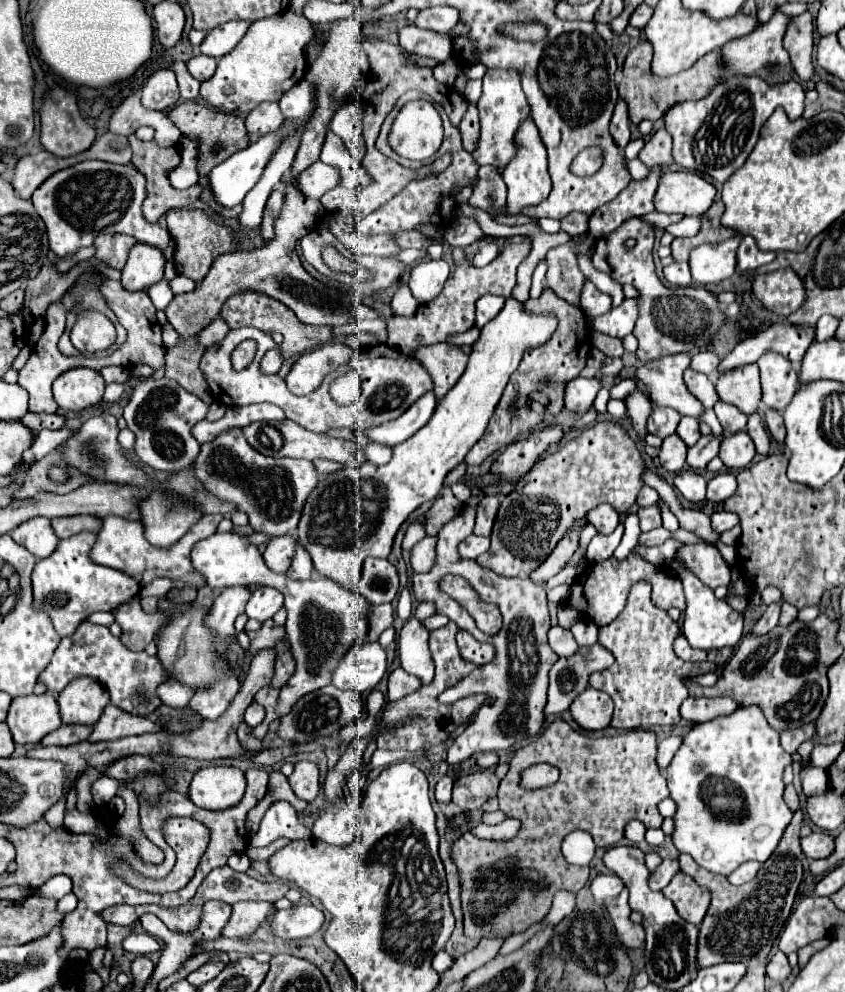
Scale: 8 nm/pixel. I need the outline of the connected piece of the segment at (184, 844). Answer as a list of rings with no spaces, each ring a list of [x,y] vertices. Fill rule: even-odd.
[[[166,818],[166,822],[162,824],[162,836],[166,838],[168,846],[170,846],[170,848],[176,852],[176,856],[178,856],[176,868],[172,868],[172,872],[170,872],[166,878],[152,880],[152,878],[138,876],[138,874],[130,868],[130,864],[126,864],[126,862],[116,862],[116,864],[112,864],[112,866],[110,866],[110,868],[112,868],[112,874],[114,874],[118,880],[122,880],[122,882],[126,882],[126,884],[130,884],[130,886],[134,886],[134,888],[138,888],[138,890],[154,892],[154,894],[166,894],[166,892],[176,892],[176,890],[184,888],[184,886],[190,882],[190,878],[194,876],[196,866],[198,866],[198,862],[200,862],[200,858],[202,858],[202,854],[204,854],[204,850],[206,850],[206,842],[208,842],[208,838],[210,838],[210,836],[208,836],[208,830],[206,830],[206,826],[202,826],[200,822],[194,822],[192,818]]]

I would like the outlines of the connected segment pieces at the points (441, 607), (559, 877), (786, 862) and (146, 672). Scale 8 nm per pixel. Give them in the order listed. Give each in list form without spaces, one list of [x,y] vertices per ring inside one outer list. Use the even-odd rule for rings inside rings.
[[[464,504],[460,508],[460,512],[440,528],[440,532],[436,536],[438,538],[436,562],[430,568],[430,572],[412,576],[412,590],[414,590],[414,596],[418,602],[432,602],[436,606],[436,612],[446,614],[452,622],[458,624],[458,628],[468,630],[476,640],[488,642],[496,650],[492,662],[472,670],[468,676],[464,676],[460,680],[460,686],[446,688],[438,696],[440,704],[452,704],[458,698],[466,698],[476,692],[482,692],[492,700],[490,704],[488,702],[482,704],[482,708],[478,710],[476,722],[470,724],[448,748],[450,764],[458,764],[478,752],[508,750],[512,744],[538,734],[542,728],[542,722],[544,722],[542,708],[546,706],[548,672],[554,666],[554,662],[558,660],[556,652],[548,646],[548,640],[546,640],[546,634],[550,630],[550,616],[548,616],[544,588],[526,576],[524,578],[522,576],[516,576],[516,578],[498,576],[498,574],[478,566],[478,562],[468,562],[468,560],[458,558],[456,546],[458,546],[460,538],[466,538],[472,534],[474,518],[476,518],[476,508],[470,508],[468,504]],[[446,574],[464,576],[470,584],[474,584],[474,590],[480,594],[480,598],[484,602],[494,602],[500,608],[502,628],[498,634],[488,636],[488,634],[480,632],[476,628],[474,620],[470,618],[470,614],[464,608],[460,608],[452,598],[446,598],[442,594],[442,590],[438,590],[438,578],[446,576]],[[508,658],[510,658],[510,664],[508,664]]]
[[[554,720],[542,734],[538,734],[538,738],[530,744],[526,744],[524,748],[516,750],[514,758],[510,760],[510,770],[508,774],[504,776],[504,780],[500,782],[500,790],[498,790],[498,800],[500,800],[500,810],[508,812],[510,818],[518,818],[522,822],[518,834],[510,840],[480,840],[476,836],[472,836],[470,832],[462,834],[458,840],[454,840],[452,844],[452,860],[460,872],[460,898],[462,898],[462,912],[464,912],[464,936],[468,938],[474,938],[474,940],[482,940],[482,938],[506,938],[506,936],[512,936],[512,934],[520,934],[520,932],[526,932],[532,924],[540,922],[548,912],[550,912],[550,906],[552,906],[552,896],[554,892],[558,890],[570,890],[570,892],[578,892],[582,886],[588,884],[588,880],[584,880],[586,876],[568,876],[568,862],[564,860],[562,852],[560,852],[560,844],[564,840],[566,834],[574,832],[574,830],[586,830],[592,834],[596,846],[614,846],[618,844],[622,838],[624,838],[624,826],[630,822],[630,820],[640,820],[646,828],[660,828],[662,826],[662,816],[658,812],[658,802],[668,798],[668,786],[666,786],[666,778],[660,774],[658,770],[658,764],[656,764],[656,736],[654,732],[650,730],[636,730],[636,732],[628,732],[628,734],[620,734],[620,736],[612,736],[612,738],[588,738],[588,736],[582,736],[580,732],[574,732],[564,720]],[[540,762],[546,762],[550,766],[556,766],[560,770],[560,778],[556,784],[548,786],[548,788],[538,788],[538,790],[526,790],[526,788],[520,788],[520,774],[530,768],[532,764],[540,764]],[[544,880],[546,882],[546,888],[538,888],[538,882]]]
[[[792,784],[786,786],[784,800],[788,808],[792,810],[792,820],[786,826],[778,848],[768,858],[768,862],[762,864],[758,876],[752,882],[734,886],[724,876],[716,876],[700,868],[688,854],[680,854],[678,858],[680,870],[692,876],[700,886],[710,888],[712,892],[712,904],[710,904],[710,910],[706,912],[706,918],[700,926],[700,936],[698,936],[698,964],[700,966],[714,966],[728,960],[740,962],[744,958],[756,956],[764,946],[774,944],[786,918],[790,916],[796,890],[802,882],[802,858],[804,858],[802,848],[800,848],[802,810],[800,810],[798,794]]]
[[[84,620],[70,638],[62,638],[50,666],[42,672],[40,680],[48,686],[52,696],[58,696],[60,690],[64,690],[66,684],[78,676],[96,678],[108,690],[110,702],[130,716],[148,716],[162,706],[156,688],[168,680],[168,674],[156,656],[128,650],[120,638],[110,634],[108,626],[98,626],[88,620]]]

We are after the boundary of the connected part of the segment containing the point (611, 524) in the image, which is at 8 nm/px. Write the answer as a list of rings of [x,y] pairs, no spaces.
[[[600,504],[588,512],[586,520],[594,524],[600,534],[612,534],[620,522],[620,514],[610,504]]]

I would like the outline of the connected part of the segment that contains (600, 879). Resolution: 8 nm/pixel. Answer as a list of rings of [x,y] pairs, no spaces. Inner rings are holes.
[[[600,874],[590,882],[590,892],[598,904],[606,904],[616,898],[624,888],[624,882],[616,874]]]

